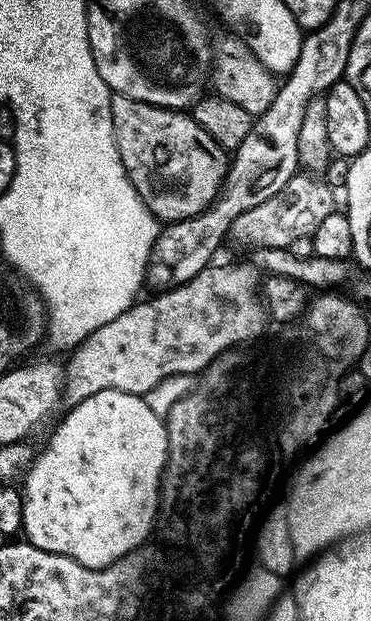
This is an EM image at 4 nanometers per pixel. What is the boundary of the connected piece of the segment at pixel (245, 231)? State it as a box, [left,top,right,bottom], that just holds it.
[230,175,334,250]

